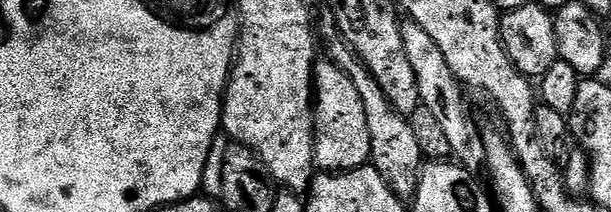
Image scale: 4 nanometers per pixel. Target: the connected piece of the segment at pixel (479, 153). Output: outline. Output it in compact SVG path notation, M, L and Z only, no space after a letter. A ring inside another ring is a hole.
M408 20L402 21L401 35L403 36L403 52L407 52L407 60L411 64L411 69L415 71L415 81L419 84L421 105L431 108L431 113L439 119L443 133L451 143L452 157L466 170L484 171L487 166L485 139L482 131L477 131L477 126L473 123L472 116L469 115L469 106L465 103L466 91L463 89L463 83L455 76L455 72L451 72L447 64L447 56L443 56L439 44L435 44L433 37L424 28L419 28L419 24Z

